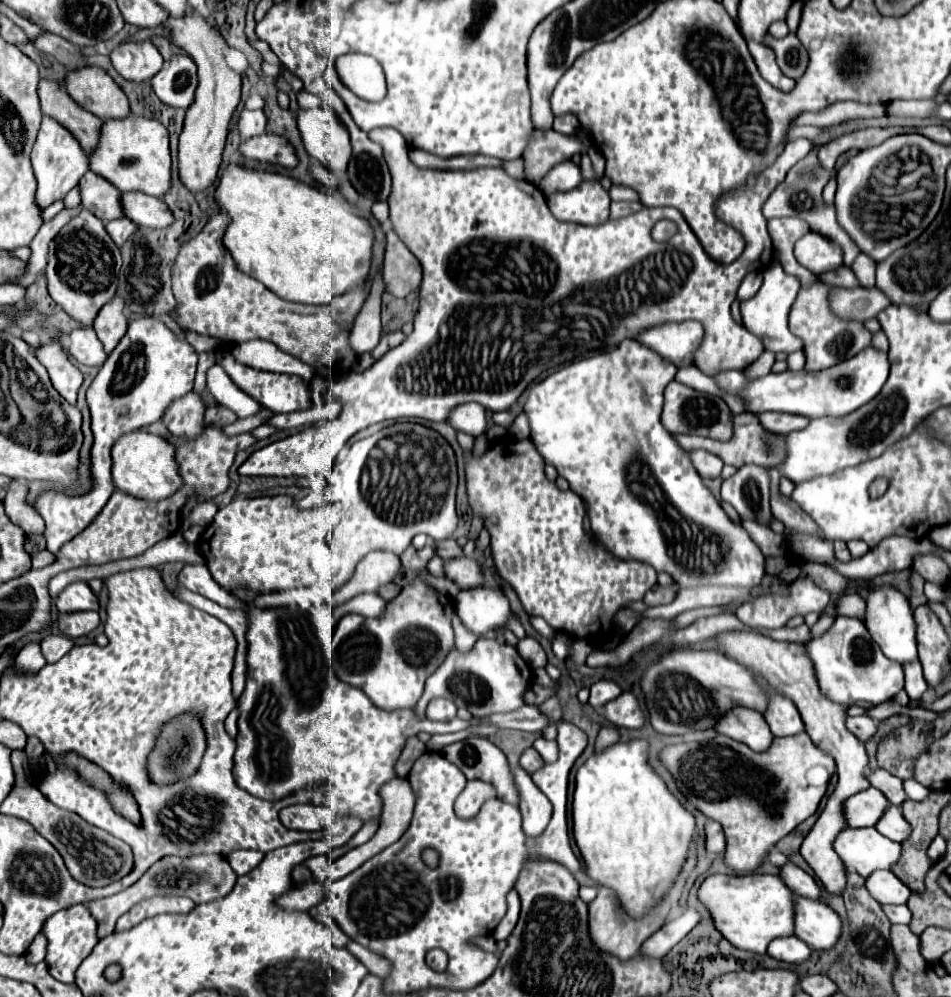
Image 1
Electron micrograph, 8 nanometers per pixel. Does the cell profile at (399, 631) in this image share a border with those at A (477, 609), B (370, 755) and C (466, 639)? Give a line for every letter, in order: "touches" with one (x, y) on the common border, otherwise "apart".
A: touches (453, 607)
B: touches (368, 696)
C: touches (454, 631)

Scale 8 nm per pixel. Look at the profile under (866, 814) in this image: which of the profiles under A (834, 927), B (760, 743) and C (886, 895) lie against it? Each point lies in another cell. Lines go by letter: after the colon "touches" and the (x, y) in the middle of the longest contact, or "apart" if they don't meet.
A: apart
B: apart
C: apart

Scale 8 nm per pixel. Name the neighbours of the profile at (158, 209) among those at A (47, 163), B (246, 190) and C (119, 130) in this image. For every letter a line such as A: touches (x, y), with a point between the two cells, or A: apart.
A: apart
B: apart
C: touches (142, 193)

